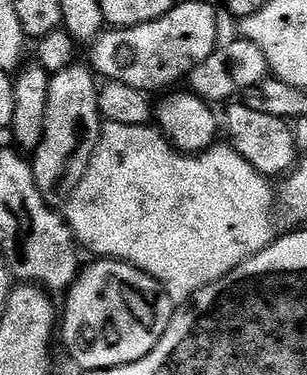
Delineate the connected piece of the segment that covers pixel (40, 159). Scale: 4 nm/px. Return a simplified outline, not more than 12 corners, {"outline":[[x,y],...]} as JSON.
{"outline":[[89,64],[50,78],[36,187],[66,206],[104,124]]}

